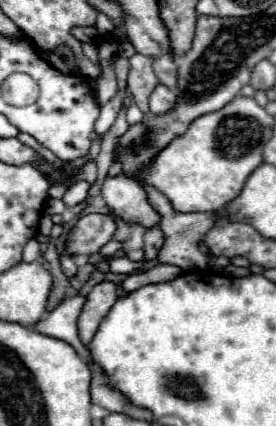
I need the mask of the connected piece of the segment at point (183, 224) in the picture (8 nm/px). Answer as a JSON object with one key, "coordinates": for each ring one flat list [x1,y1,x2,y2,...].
{"coordinates":[[144,184,144,190,148,194,148,202,150,206,160,214,160,230,164,232,164,244,162,244,162,250,158,252,156,260,160,264,172,264,172,266,178,266,180,270,184,272,196,272,196,270,206,270,206,254,200,252,200,244,204,242,204,236,206,232,216,224,218,216,216,214,204,214,204,212,194,212,194,214,182,214,182,212,176,212,170,204,170,200,160,192,156,190,154,186,146,186]]}

